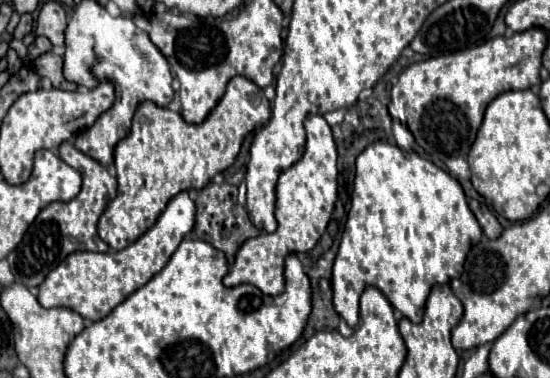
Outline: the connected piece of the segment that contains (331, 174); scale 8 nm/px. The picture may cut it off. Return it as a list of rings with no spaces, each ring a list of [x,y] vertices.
[[[313,114],[305,120],[307,132],[307,148],[303,158],[287,168],[277,182],[277,204],[275,216],[279,228],[273,234],[259,234],[257,238],[249,238],[241,250],[237,252],[235,264],[229,274],[223,278],[227,288],[239,284],[253,284],[267,296],[279,296],[285,292],[283,278],[283,262],[289,254],[309,252],[315,248],[319,238],[323,236],[335,202],[337,202],[337,146],[331,134],[329,124],[321,114]]]

